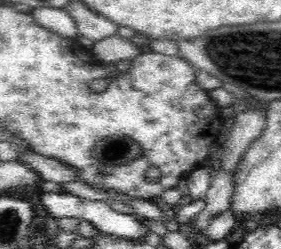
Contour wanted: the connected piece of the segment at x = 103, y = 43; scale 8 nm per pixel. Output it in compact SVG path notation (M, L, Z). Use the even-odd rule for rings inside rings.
M113 34L107 36L99 42L95 42L91 48L93 56L105 64L117 64L121 60L132 60L135 56L141 54L141 49L138 45L131 43L131 40L121 37L120 35Z

